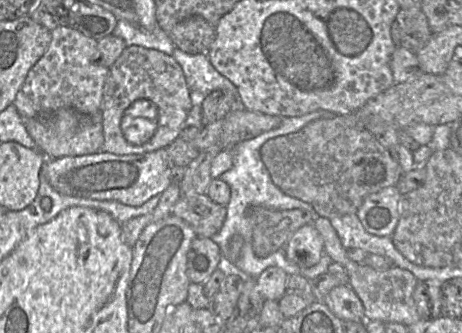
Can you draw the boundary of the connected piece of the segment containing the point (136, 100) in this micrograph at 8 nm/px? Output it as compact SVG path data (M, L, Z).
M127 46L110 67L103 89L102 151L127 155L166 148L179 136L192 106L183 70L171 55L142 46Z

